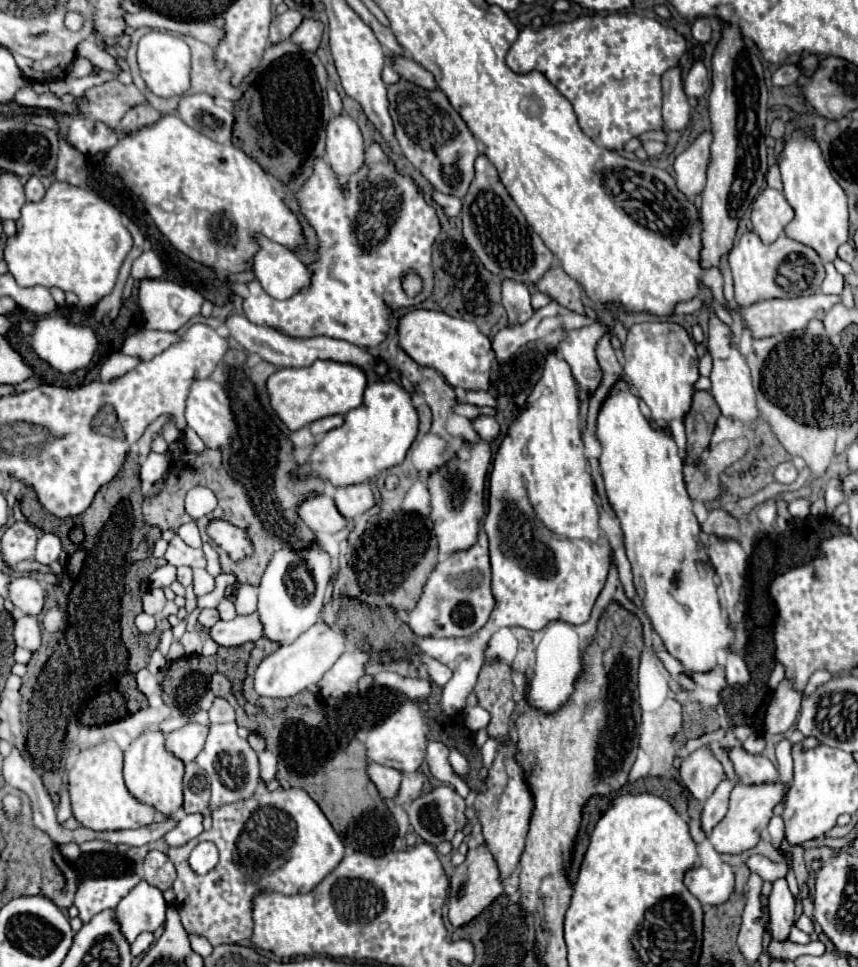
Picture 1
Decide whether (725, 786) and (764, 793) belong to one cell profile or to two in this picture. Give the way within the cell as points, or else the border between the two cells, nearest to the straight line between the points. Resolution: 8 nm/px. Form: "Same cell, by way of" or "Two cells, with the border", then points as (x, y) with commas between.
Two cells, with the border (706, 834), (709, 834), (725, 817), (735, 782)

